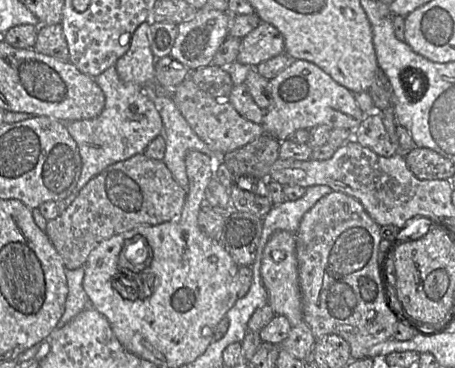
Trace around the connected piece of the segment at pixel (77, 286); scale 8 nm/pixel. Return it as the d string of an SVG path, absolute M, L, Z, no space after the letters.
M84 267L66 269L66 279L68 282L66 307L56 329L64 327L75 316L90 306L90 298L83 287Z

